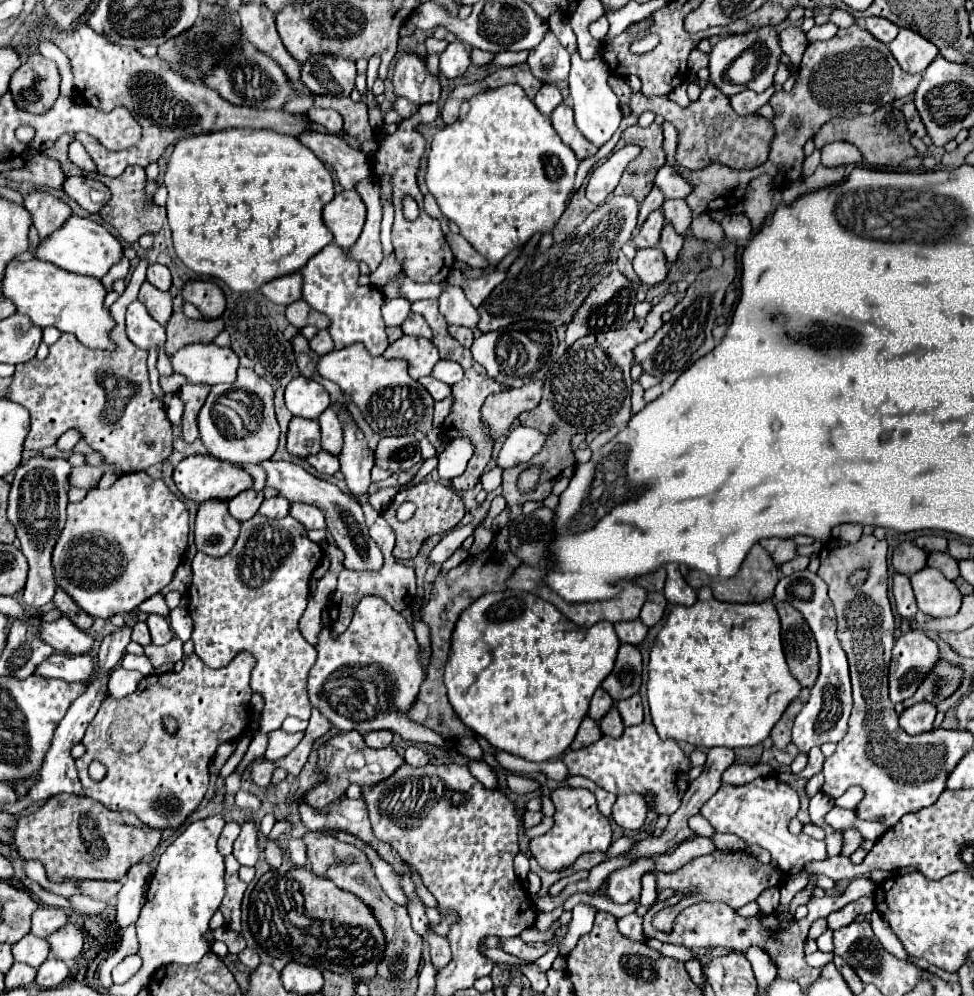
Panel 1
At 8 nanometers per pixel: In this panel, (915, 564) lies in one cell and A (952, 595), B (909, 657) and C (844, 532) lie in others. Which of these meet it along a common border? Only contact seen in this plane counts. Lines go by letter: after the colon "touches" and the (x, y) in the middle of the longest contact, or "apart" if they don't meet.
A: touches (918, 570)
B: apart
C: apart

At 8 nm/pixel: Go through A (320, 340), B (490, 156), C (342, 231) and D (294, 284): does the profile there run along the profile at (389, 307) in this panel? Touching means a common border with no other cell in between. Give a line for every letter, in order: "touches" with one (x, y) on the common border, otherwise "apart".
A: apart
B: apart
C: apart
D: apart

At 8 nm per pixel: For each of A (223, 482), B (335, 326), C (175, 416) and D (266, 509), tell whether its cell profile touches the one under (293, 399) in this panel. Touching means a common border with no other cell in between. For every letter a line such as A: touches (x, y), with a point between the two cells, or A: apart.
A: apart
B: apart
C: apart
D: apart

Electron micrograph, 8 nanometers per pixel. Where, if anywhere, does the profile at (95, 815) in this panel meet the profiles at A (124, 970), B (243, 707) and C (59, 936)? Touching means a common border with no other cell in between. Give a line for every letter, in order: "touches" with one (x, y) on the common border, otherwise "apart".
A: apart
B: touches (123, 811)
C: apart

